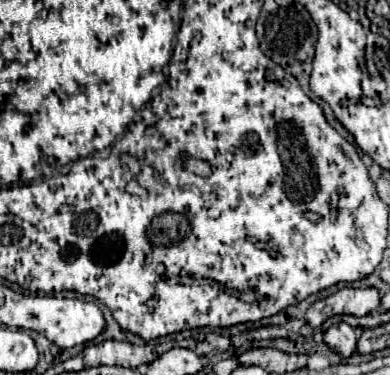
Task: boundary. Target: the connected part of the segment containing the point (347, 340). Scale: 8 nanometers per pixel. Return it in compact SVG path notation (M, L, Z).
M337 324L337 326L331 326L331 328L323 334L323 342L325 342L329 348L333 348L339 356L349 358L349 356L355 352L357 338L355 338L355 330L353 330L349 324Z

